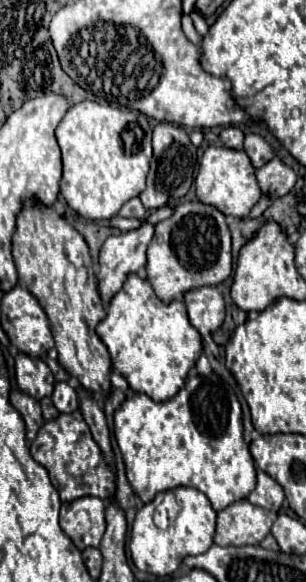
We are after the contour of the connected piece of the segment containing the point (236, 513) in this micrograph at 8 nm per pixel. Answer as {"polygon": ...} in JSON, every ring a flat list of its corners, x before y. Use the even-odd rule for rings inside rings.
{"polygon":[[247,499,235,501,217,513,215,543,227,545,259,545,271,531,275,513,249,503]]}

